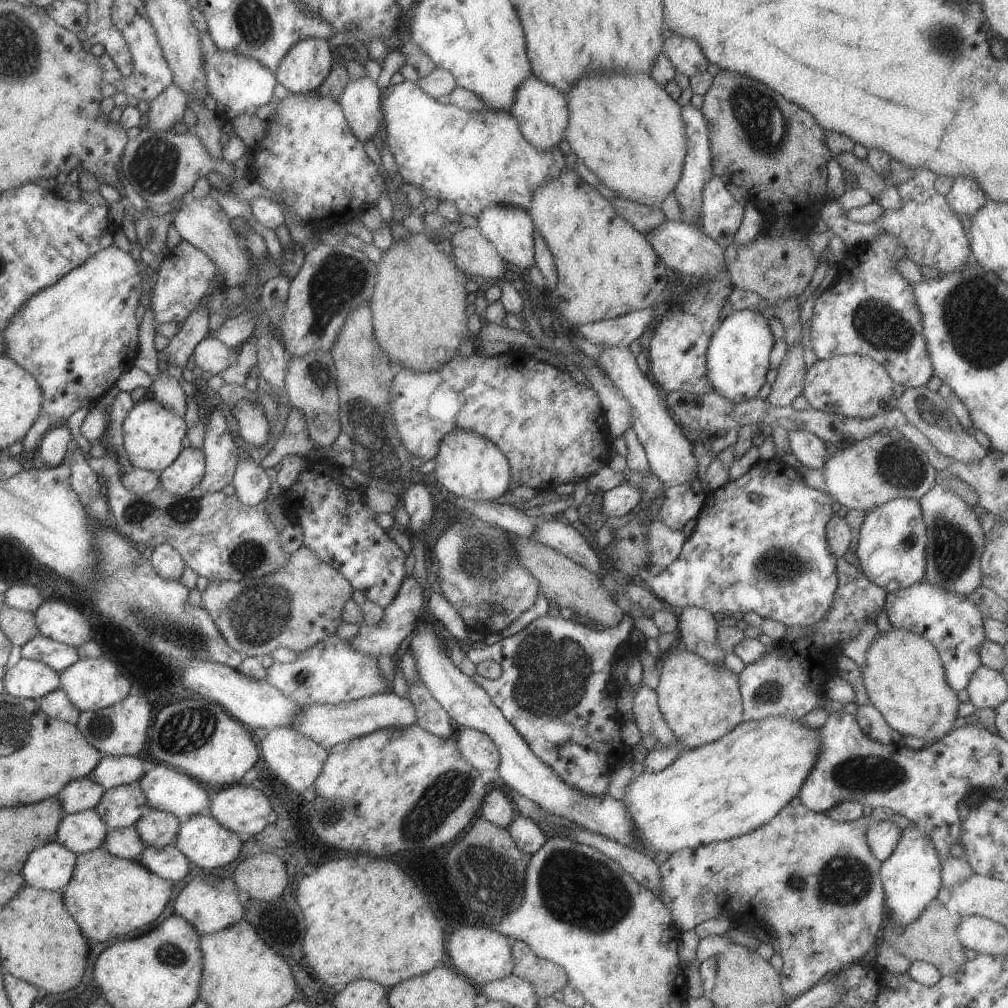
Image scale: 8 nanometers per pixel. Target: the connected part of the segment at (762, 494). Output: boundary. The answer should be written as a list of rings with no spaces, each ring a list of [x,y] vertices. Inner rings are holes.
[[[757,460],[741,478],[733,480],[733,482],[727,482],[725,486],[713,490],[713,492],[707,492],[703,496],[703,506],[701,510],[697,512],[695,520],[695,530],[693,534],[685,540],[679,556],[675,558],[675,562],[671,562],[663,572],[659,572],[657,576],[649,576],[647,572],[641,574],[641,580],[649,586],[649,590],[659,598],[663,600],[671,610],[683,610],[683,608],[703,608],[705,612],[711,612],[713,616],[717,614],[725,614],[725,612],[739,612],[739,614],[747,614],[747,612],[755,612],[759,614],[763,620],[769,618],[769,620],[777,620],[781,622],[785,628],[795,624],[795,626],[815,626],[819,620],[825,620],[825,614],[829,614],[831,606],[833,606],[833,598],[835,598],[835,592],[839,588],[839,580],[837,580],[837,558],[835,554],[829,550],[829,544],[827,544],[827,522],[833,518],[833,512],[831,512],[831,504],[833,504],[833,498],[827,494],[827,492],[821,492],[821,490],[813,490],[805,484],[803,476],[793,470],[789,464],[783,464],[781,460]]]

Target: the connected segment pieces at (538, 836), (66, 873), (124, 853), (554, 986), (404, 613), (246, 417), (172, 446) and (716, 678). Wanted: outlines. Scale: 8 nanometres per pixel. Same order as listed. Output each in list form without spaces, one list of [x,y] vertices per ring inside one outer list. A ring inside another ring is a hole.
[[[515,814],[515,818],[507,826],[507,832],[511,834],[517,848],[529,856],[533,856],[547,842],[545,832],[533,820],[529,820],[521,814]]]
[[[49,842],[41,848],[35,848],[21,870],[25,886],[47,892],[65,890],[65,886],[73,878],[75,860],[77,854],[73,854],[59,842]]]
[[[131,826],[131,828],[111,830],[101,848],[107,850],[111,856],[137,862],[147,846],[145,846],[145,842],[141,840],[141,836],[137,834],[137,828]]]
[[[513,942],[513,976],[527,980],[539,998],[551,998],[555,992],[561,992],[567,984],[567,972],[549,960],[543,960],[533,954],[525,942]]]
[[[415,574],[407,576],[407,580],[403,580],[403,584],[399,586],[397,596],[383,608],[383,618],[377,624],[373,624],[373,626],[367,626],[365,622],[359,624],[361,626],[359,628],[359,634],[353,636],[353,638],[349,638],[351,648],[355,648],[355,650],[359,650],[363,654],[369,654],[371,658],[379,658],[379,654],[381,656],[393,656],[395,650],[399,648],[401,640],[415,630],[417,622],[425,614],[425,600],[423,600],[423,594],[421,592],[423,590],[417,586]]]
[[[239,400],[233,408],[229,408],[233,418],[237,420],[239,426],[239,436],[243,438],[245,444],[249,444],[251,448],[263,448],[269,440],[269,426],[263,414],[261,406],[255,406],[247,400]]]
[[[155,398],[137,402],[127,412],[125,422],[123,422],[123,444],[125,444],[125,452],[129,456],[131,466],[141,468],[141,470],[149,470],[155,474],[161,474],[181,454],[183,436],[187,436],[183,416],[175,414],[173,410],[169,410],[167,406],[163,406]]]
[[[677,646],[661,654],[657,666],[657,704],[665,722],[673,730],[675,740],[681,742],[685,750],[711,744],[743,722],[743,696],[739,686],[739,674],[725,668],[723,660],[719,664],[711,664],[695,652],[687,652],[683,646]]]

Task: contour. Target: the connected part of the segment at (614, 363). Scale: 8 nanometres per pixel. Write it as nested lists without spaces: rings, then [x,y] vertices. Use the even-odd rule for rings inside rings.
[[[601,346],[601,352],[597,356],[597,366],[607,374],[611,384],[617,388],[617,392],[629,402],[631,406],[631,420],[633,420],[633,432],[639,436],[641,446],[645,448],[651,472],[665,484],[665,488],[681,486],[699,476],[699,462],[693,456],[693,446],[687,442],[687,438],[681,434],[681,426],[675,422],[669,406],[665,406],[657,394],[657,384],[649,376],[649,372],[641,372],[637,368],[635,356],[629,352],[627,346]]]

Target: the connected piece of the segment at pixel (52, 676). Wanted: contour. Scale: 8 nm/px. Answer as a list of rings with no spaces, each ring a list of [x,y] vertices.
[[[21,658],[15,666],[5,668],[1,672],[1,682],[5,686],[5,694],[21,700],[39,700],[45,694],[59,690],[59,674],[49,668],[45,662]]]

